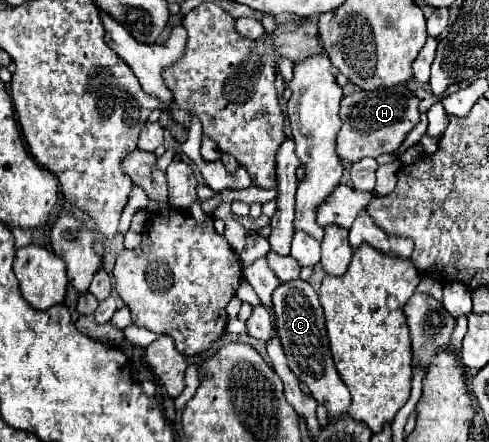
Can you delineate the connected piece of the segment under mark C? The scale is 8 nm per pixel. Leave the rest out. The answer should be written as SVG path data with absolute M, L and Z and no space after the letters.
M304 280L284 282L272 292L272 310L276 316L278 336L280 336L284 354L288 358L290 370L296 374L296 378L302 384L308 386L310 396L326 408L328 420L338 420L340 416L348 414L350 392L346 384L340 380L338 370L334 368L326 326L324 326L324 312L318 302L316 290Z

